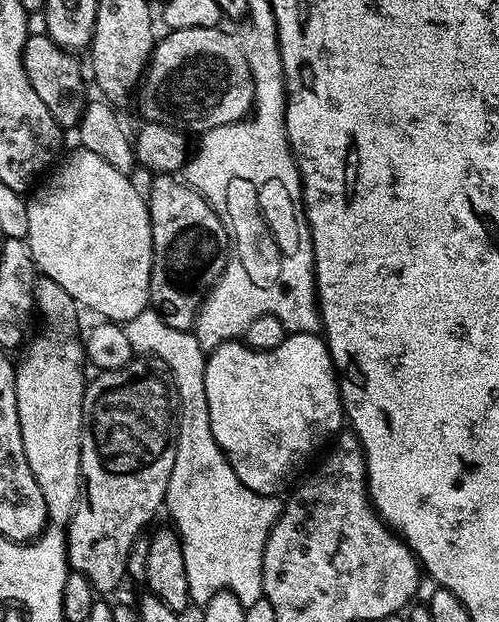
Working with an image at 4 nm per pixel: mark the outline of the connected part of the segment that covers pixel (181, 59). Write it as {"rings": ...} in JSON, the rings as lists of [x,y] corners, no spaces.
{"rings":[[[191,27],[166,32],[165,38],[153,46],[149,65],[135,93],[135,102],[141,108],[145,121],[158,121],[173,129],[188,130],[200,135],[215,127],[223,127],[232,121],[241,121],[249,116],[253,108],[253,80],[251,67],[247,67],[247,55],[236,36],[224,33],[224,28],[208,29]]]}

